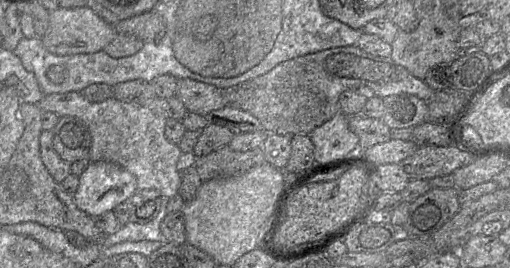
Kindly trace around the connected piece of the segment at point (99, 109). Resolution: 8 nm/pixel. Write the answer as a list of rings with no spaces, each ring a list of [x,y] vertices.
[[[82,92],[44,95],[37,105],[43,112],[50,111],[59,117],[73,116],[87,125],[91,135],[90,162],[108,161],[119,165],[134,175],[138,190],[156,189],[167,199],[178,193],[181,173],[177,170],[177,162],[182,151],[178,144],[165,137],[167,119],[155,114],[148,106],[114,97],[92,102]]]

